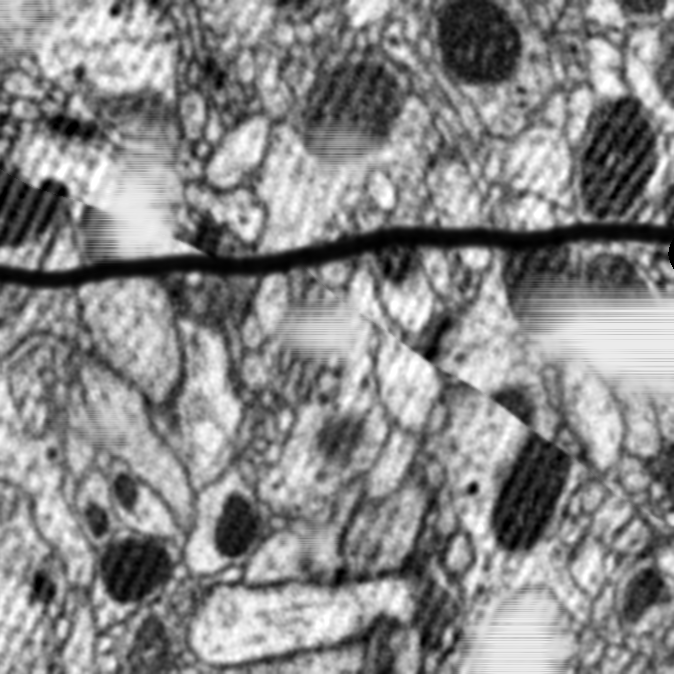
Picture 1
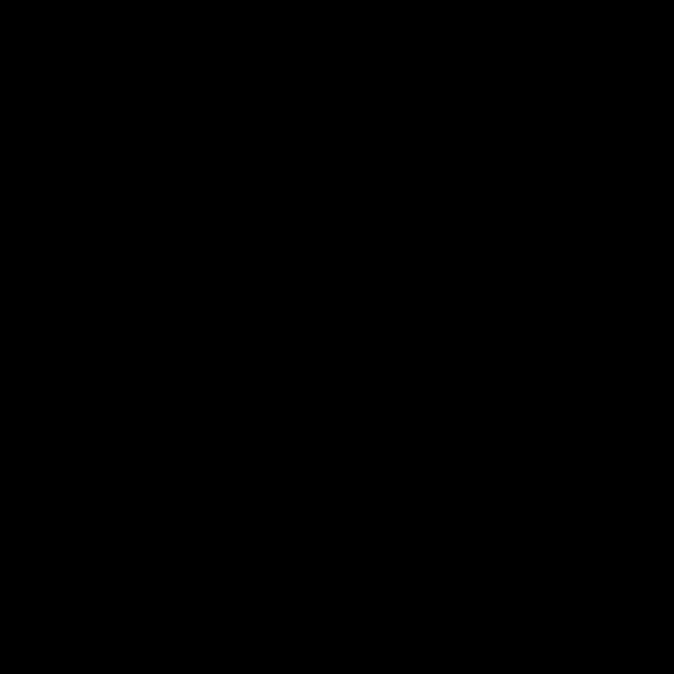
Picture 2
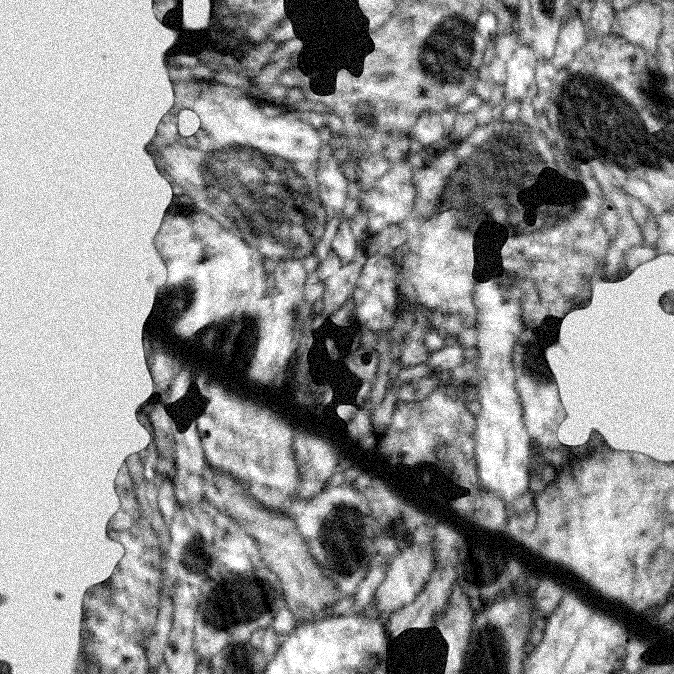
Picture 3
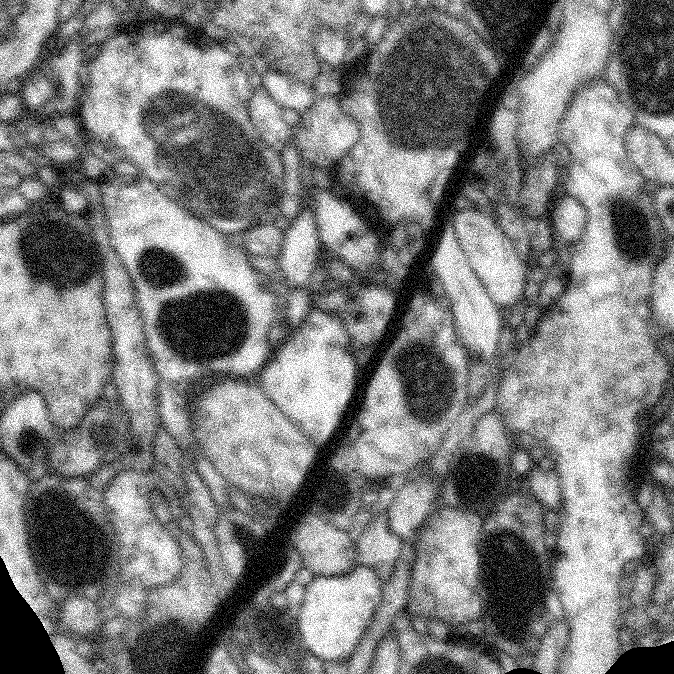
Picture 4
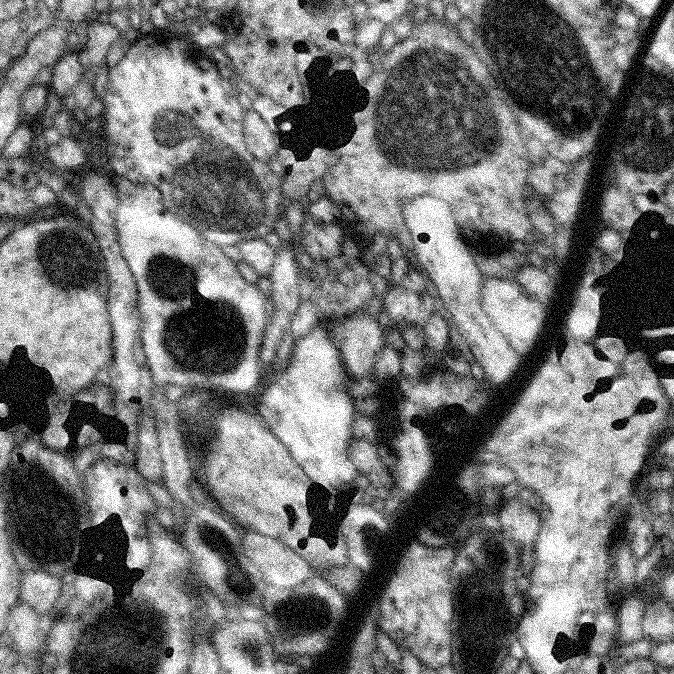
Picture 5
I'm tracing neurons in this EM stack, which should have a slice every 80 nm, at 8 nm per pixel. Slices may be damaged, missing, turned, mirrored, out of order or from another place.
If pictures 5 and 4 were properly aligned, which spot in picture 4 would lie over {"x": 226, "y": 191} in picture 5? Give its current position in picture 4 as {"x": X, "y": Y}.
{"x": 232, "y": 179}

